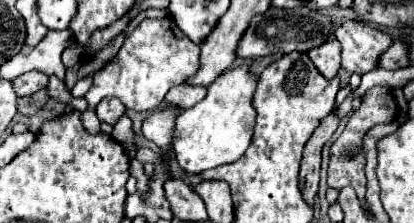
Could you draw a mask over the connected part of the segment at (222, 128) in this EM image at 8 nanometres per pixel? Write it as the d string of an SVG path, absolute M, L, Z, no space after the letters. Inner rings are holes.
M243 63L217 77L209 85L203 101L189 109L183 109L183 113L177 117L173 133L175 159L183 171L199 175L207 169L233 163L245 153L255 125L255 109L251 105L255 85L257 77L253 77L249 73L249 67Z

